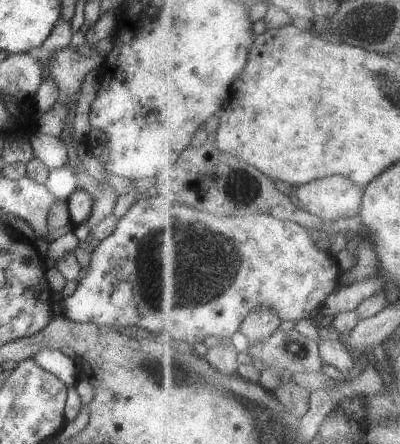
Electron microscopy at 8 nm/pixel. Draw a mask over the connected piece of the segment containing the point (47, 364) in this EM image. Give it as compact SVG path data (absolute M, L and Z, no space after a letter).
M44 348L33 355L38 365L55 375L68 388L75 388L79 382L77 377L81 367L72 358L56 348Z

